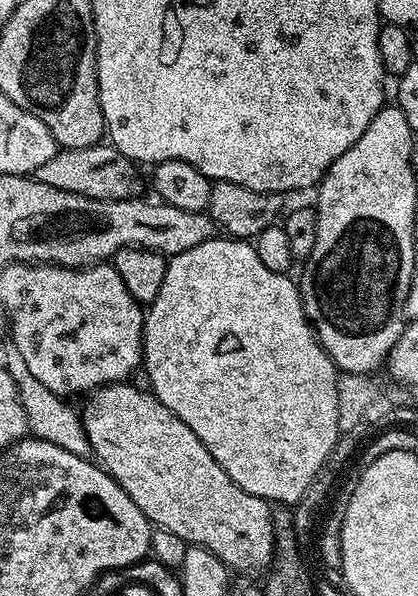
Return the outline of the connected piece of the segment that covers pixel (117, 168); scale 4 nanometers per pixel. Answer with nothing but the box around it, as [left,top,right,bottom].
[33,143,143,201]

